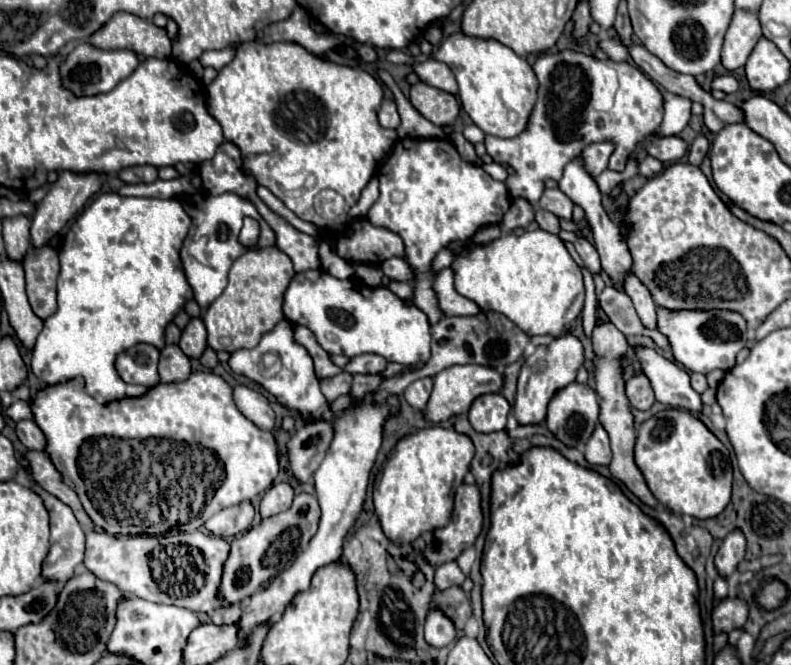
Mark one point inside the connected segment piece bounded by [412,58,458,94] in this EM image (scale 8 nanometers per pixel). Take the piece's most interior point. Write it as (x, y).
(431, 72)

